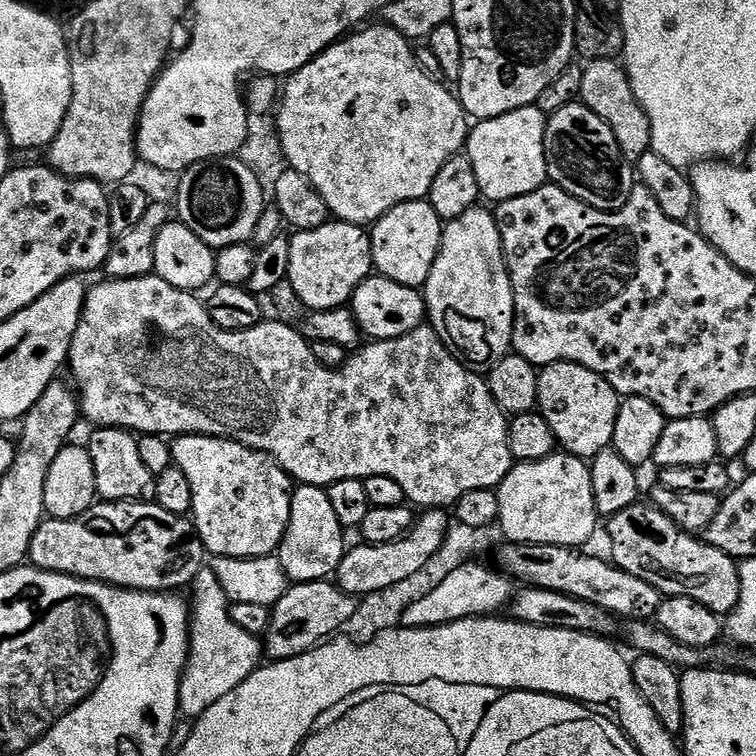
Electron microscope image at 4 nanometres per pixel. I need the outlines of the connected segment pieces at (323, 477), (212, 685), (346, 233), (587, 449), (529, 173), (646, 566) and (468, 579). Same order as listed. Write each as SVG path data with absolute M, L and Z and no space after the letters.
M155 274L125 280L104 278L101 284L88 288L88 298L84 303L82 318L78 322L78 330L74 334L74 342L68 351L67 362L67 367L72 368L71 379L78 389L80 410L85 421L88 419L92 426L102 428L127 428L133 434L146 436L222 436L237 440L247 448L264 452L274 458L293 481L313 484L316 488L327 489L328 485L342 482L346 478L365 481L369 476L389 476L394 478L394 482L398 482L398 486L402 486L405 501L411 502L417 509L420 507L420 510L447 509L455 505L456 500L469 490L497 489L514 467L508 441L509 417L498 406L498 402L494 402L494 394L490 394L487 379L481 373L471 371L465 368L462 362L458 362L431 326L410 330L410 334L402 334L402 338L365 343L359 351L349 355L341 368L327 368L322 366L322 362L318 362L318 358L314 358L312 344L305 340L303 334L293 325L270 318L250 330L227 332L212 321L207 307L201 301L199 304L196 299L193 293L178 290Z
M210 564L200 568L190 588L194 590L194 598L189 625L188 664L179 686L179 708L185 719L195 720L261 667L264 646L259 637L247 633L234 622L228 595Z
M333 219L318 230L296 232L290 239L288 280L308 310L343 308L361 282L373 275L372 238L361 225Z
M570 362L545 364L539 369L538 411L550 422L556 443L563 451L590 462L602 450L612 447L614 422L618 418L621 397L594 370Z
M541 108L510 110L498 118L479 121L468 133L466 154L474 162L480 195L485 201L499 202L530 194L549 183L544 135L548 125Z
M637 502L614 514L608 521L608 540L612 543L611 563L650 582L665 597L685 596L702 602L724 618L738 606L740 578L737 561L710 546L699 535L683 532L676 523L651 502Z
M467 562L458 566L458 570L451 571L430 594L414 602L405 612L403 627L437 628L443 624L453 624L456 620L492 618L503 613L500 611L503 608L505 611L511 605L514 595L512 577L491 563L490 565L476 563L480 562Z

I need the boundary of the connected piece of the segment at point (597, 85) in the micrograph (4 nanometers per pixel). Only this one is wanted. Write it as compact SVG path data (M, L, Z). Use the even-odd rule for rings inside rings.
M590 60L583 65L583 70L579 103L594 110L594 114L598 114L598 118L614 130L614 138L618 138L618 146L626 159L639 162L642 154L652 147L650 118L646 118L646 110L642 110L638 98L634 96L628 75L616 60Z

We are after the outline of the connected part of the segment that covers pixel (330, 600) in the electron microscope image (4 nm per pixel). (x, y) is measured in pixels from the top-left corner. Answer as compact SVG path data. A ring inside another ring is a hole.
M315 580L305 584L293 583L272 608L272 621L266 637L267 655L272 660L285 660L309 652L316 645L335 637L354 615L357 605L357 597L347 596L335 582Z

